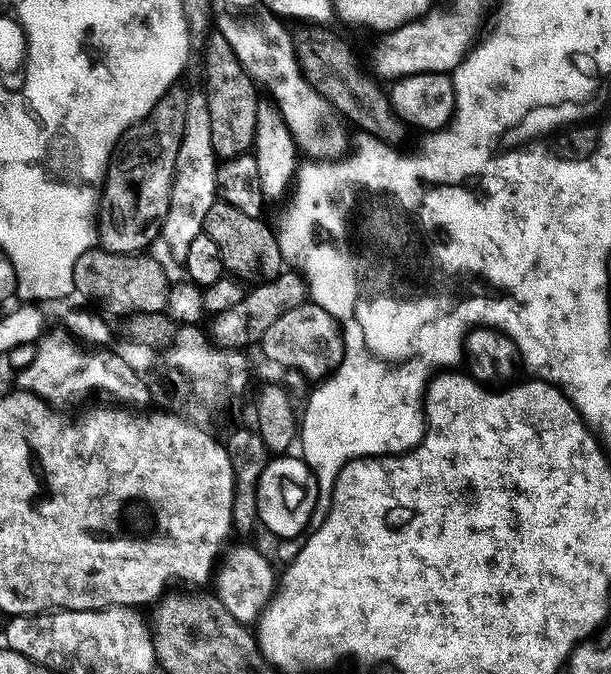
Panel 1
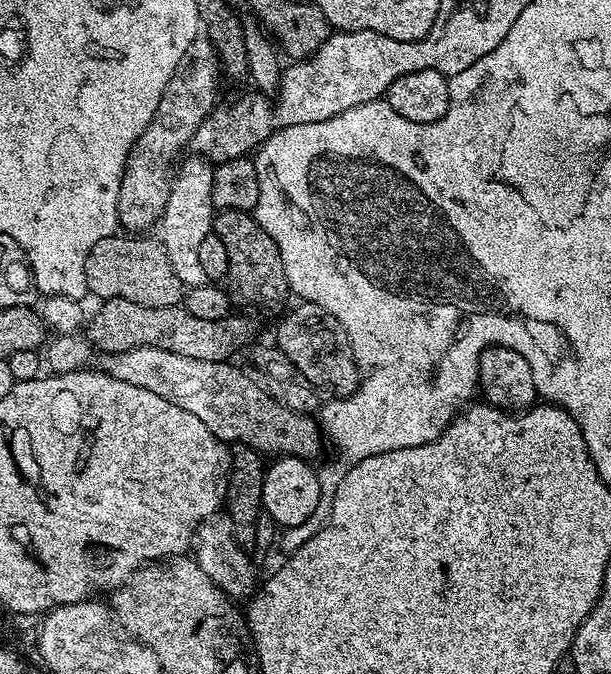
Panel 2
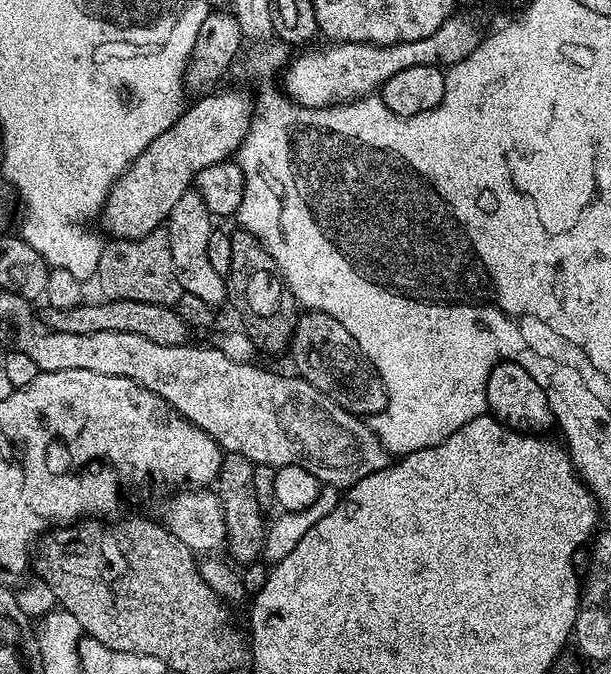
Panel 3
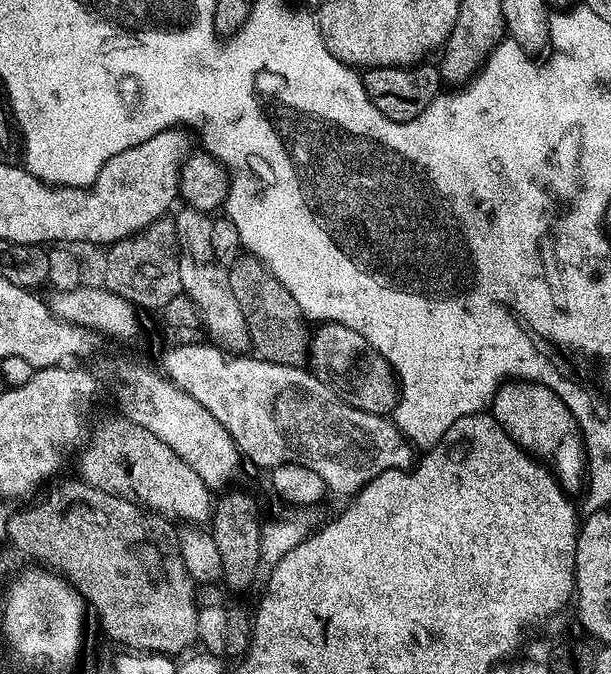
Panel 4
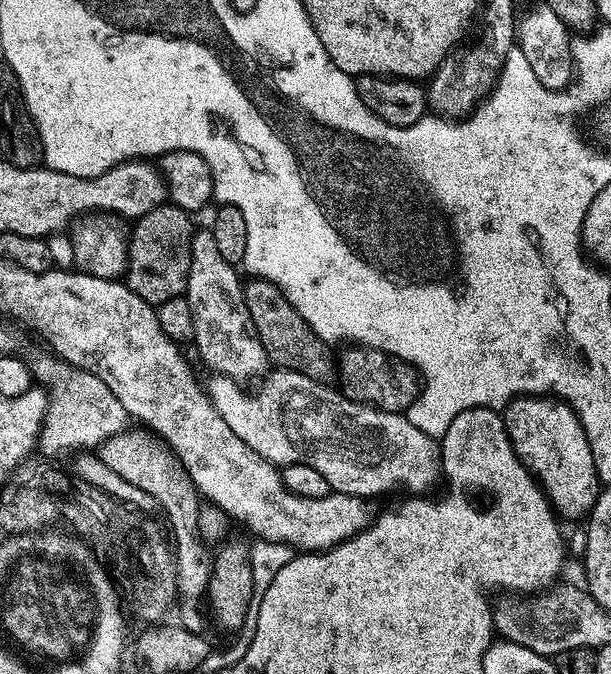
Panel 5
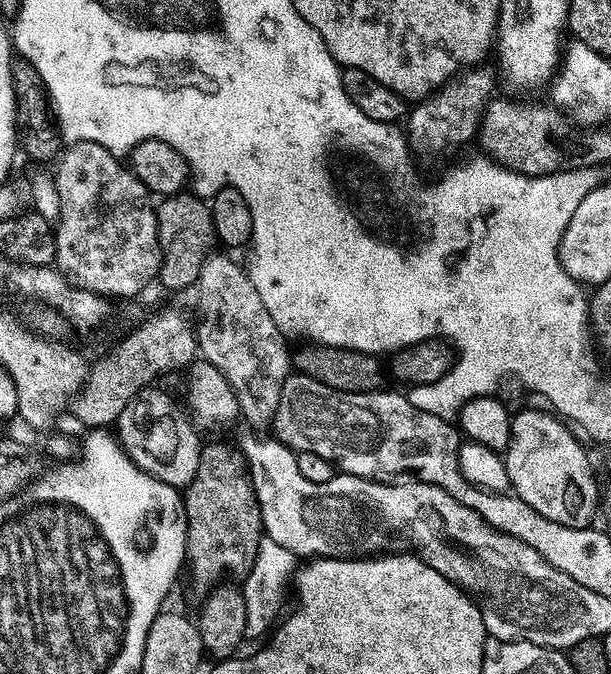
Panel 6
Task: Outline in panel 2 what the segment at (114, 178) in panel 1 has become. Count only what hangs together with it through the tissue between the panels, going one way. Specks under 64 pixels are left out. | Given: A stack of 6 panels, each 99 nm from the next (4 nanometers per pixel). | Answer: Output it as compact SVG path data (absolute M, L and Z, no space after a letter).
M207 38L192 40L178 66L174 66L174 74L170 74L164 97L158 102L154 118L150 118L150 126L146 126L136 144L128 151L116 207L116 219L125 233L147 233L147 228L151 224L153 227L163 216L166 198L172 189L176 155L191 143L198 126L217 107L216 95L220 92L220 80L222 69L214 45Z

